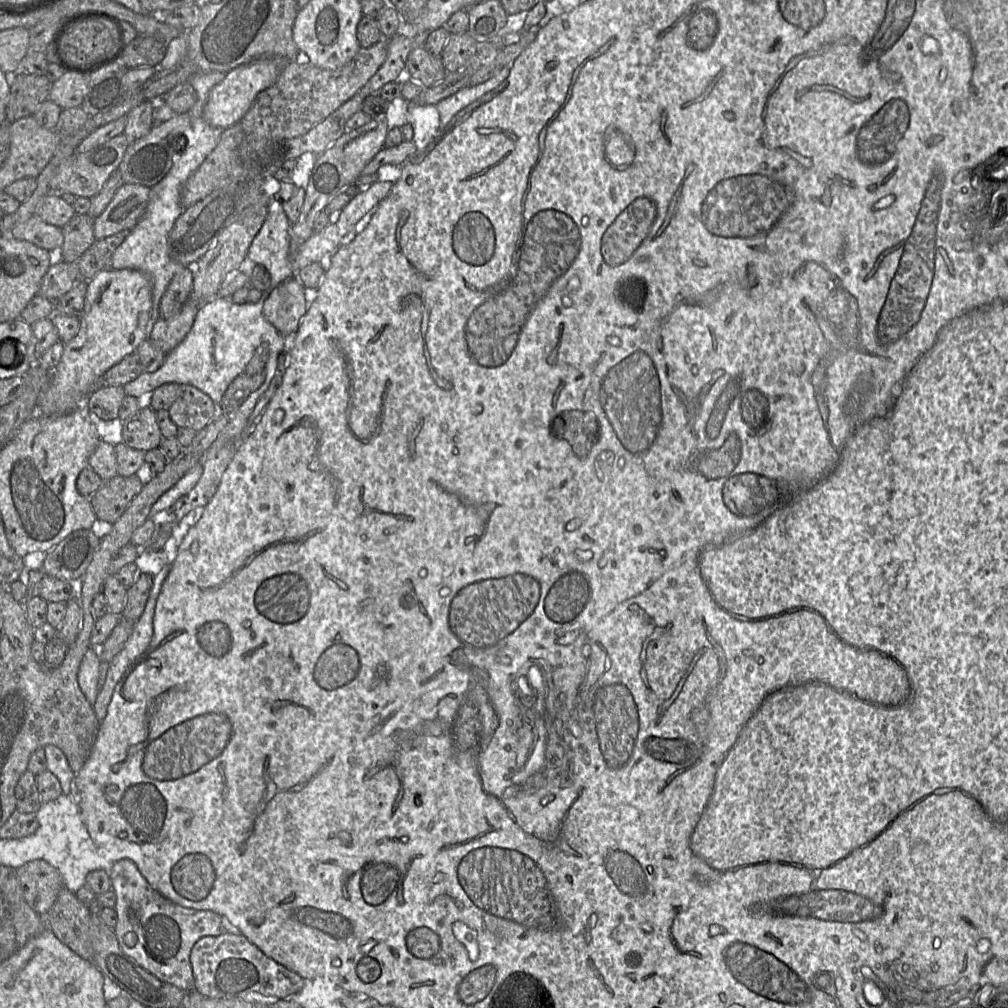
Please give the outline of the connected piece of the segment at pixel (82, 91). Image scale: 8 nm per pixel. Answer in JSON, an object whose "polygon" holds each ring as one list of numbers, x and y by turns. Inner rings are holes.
{"polygon":[[78,72,65,73,53,82,48,100,62,109,80,107,88,91,88,75]]}

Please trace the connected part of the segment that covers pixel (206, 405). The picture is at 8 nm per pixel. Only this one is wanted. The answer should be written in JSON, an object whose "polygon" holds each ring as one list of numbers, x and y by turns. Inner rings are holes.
{"polygon":[[182,384,180,394,168,409,178,427,200,431,214,418,217,404,203,391,190,384]]}

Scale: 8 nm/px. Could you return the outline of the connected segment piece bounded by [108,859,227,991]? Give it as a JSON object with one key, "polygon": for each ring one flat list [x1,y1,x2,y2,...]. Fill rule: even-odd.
{"polygon":[[132,860,115,862,108,873,111,889,116,894,114,909,118,919,114,932,122,951,159,980,184,991,194,990,191,950,203,937,227,933,222,917,209,910,183,907,165,898,151,887],[129,932,135,933,138,939,133,947,125,943,125,936]]}

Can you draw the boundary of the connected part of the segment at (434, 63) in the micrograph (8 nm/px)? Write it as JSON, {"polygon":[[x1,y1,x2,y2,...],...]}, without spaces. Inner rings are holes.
{"polygon":[[423,46,410,52,406,61,406,68,411,76,425,87,431,87,442,81,447,74,440,56,430,53]]}

